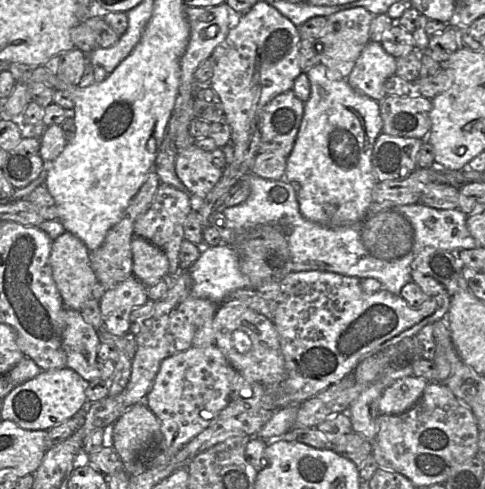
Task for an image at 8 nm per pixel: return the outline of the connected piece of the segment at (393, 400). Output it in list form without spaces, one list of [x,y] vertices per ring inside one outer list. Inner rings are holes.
[[[410,375],[400,378],[385,388],[378,402],[380,414],[401,414],[411,408],[421,397],[428,381]]]

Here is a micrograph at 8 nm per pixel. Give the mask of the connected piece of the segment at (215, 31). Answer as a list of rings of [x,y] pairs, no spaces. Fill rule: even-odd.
[[[226,3],[211,7],[186,7],[185,14],[190,26],[187,49],[180,60],[181,83],[179,90],[209,87],[198,84],[194,73],[208,59],[214,49],[226,38],[234,27],[235,16],[240,16]]]

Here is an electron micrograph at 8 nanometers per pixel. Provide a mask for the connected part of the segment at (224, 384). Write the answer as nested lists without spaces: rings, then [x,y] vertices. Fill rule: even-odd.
[[[215,345],[191,346],[162,361],[153,385],[145,398],[145,405],[160,422],[160,451],[168,457],[175,454],[194,437],[204,431],[229,404],[232,385],[238,372]]]

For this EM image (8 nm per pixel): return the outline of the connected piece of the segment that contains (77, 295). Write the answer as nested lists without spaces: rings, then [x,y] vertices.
[[[64,232],[52,242],[50,266],[52,277],[66,308],[80,312],[86,301],[92,298],[92,288],[97,282],[91,269],[90,251],[85,244],[69,232]]]

